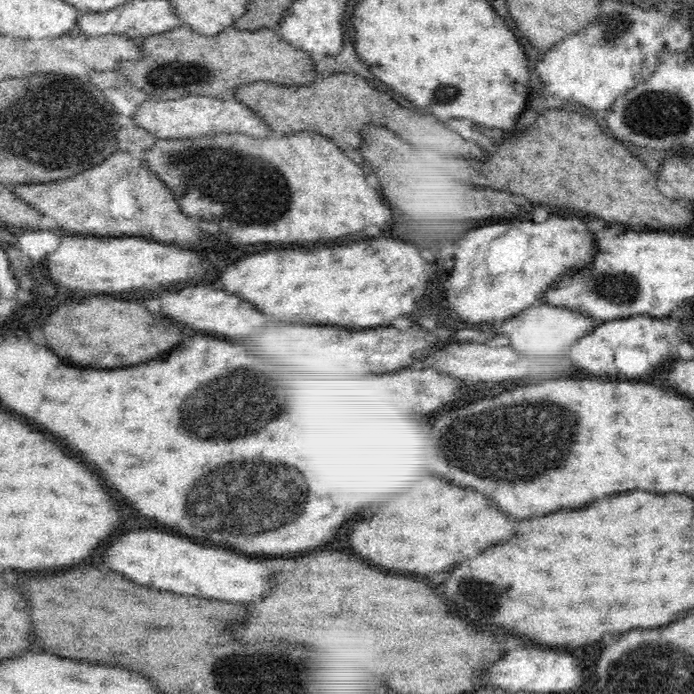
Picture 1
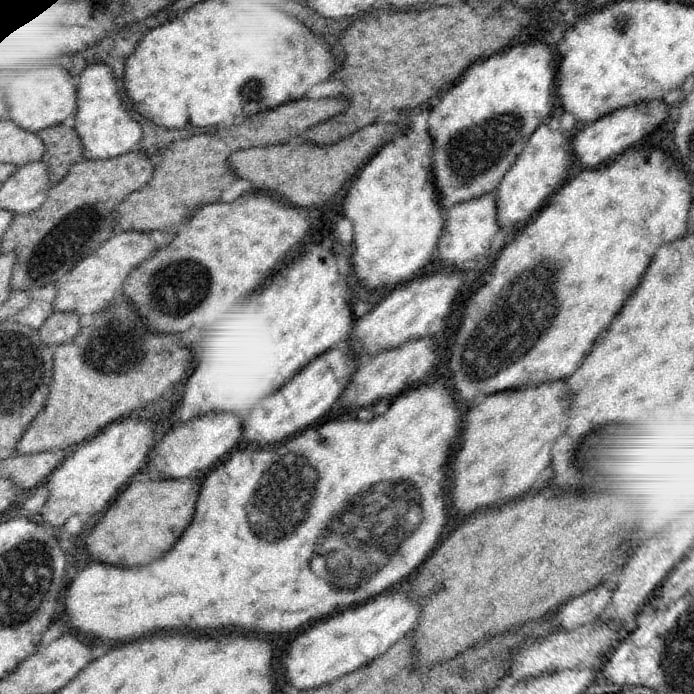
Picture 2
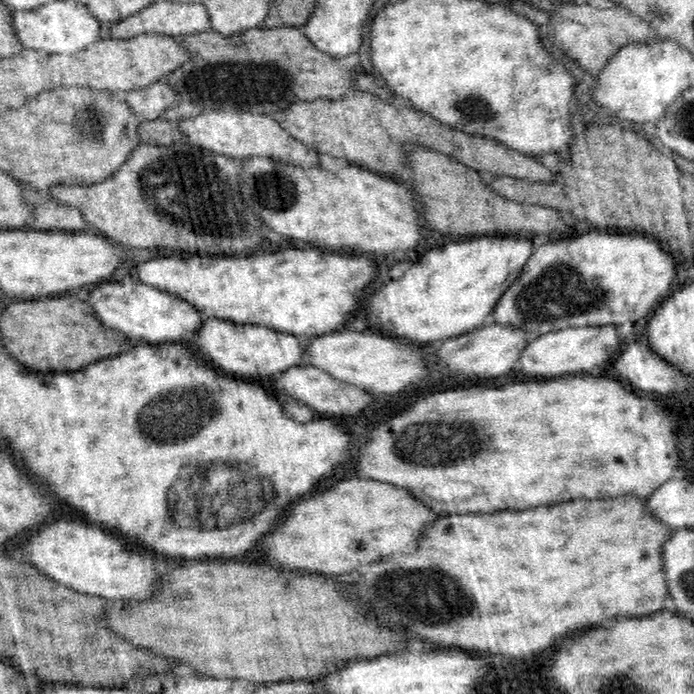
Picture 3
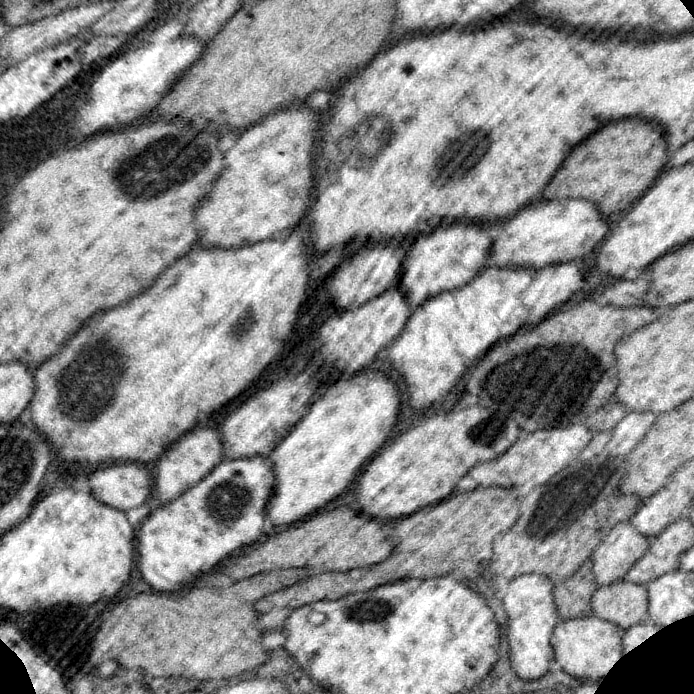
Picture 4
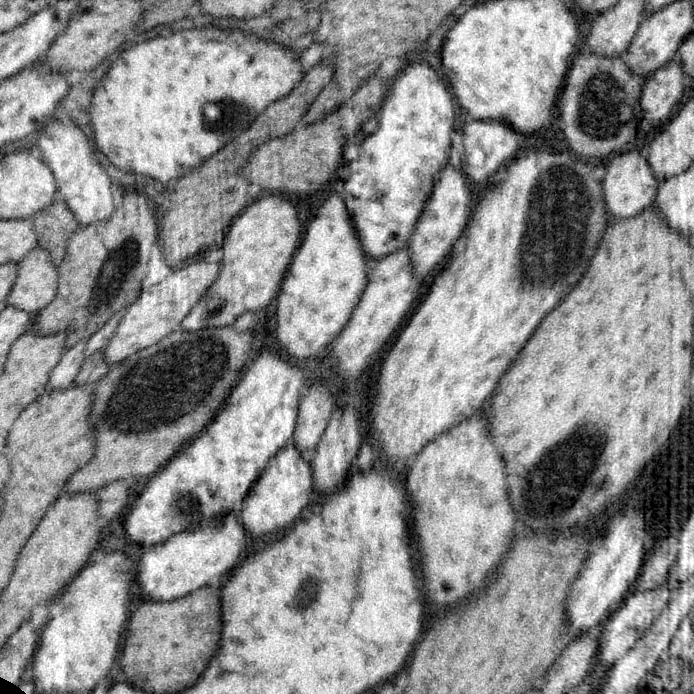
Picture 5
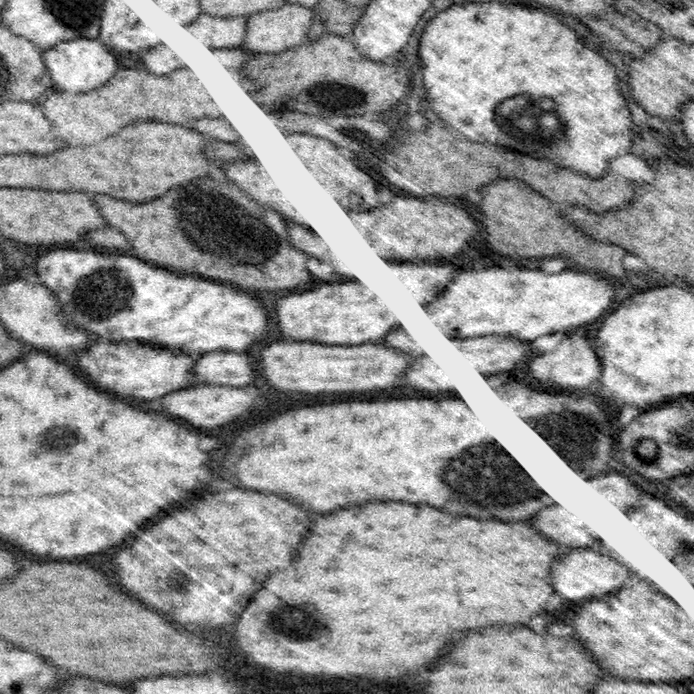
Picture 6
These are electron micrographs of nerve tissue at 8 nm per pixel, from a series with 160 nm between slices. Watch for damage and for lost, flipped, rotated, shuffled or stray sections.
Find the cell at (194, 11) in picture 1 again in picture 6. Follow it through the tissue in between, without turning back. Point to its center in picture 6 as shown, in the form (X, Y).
(274, 31)

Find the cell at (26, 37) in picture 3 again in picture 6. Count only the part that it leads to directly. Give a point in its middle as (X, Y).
(80, 64)

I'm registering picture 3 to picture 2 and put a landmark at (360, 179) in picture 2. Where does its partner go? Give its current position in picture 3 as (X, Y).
(478, 234)

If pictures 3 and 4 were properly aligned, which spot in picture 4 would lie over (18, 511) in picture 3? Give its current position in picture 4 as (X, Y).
(522, 9)

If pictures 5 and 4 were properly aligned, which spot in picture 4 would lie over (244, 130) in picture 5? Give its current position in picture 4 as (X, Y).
(339, 592)

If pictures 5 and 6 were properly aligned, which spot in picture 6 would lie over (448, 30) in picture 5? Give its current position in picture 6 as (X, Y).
(675, 281)

